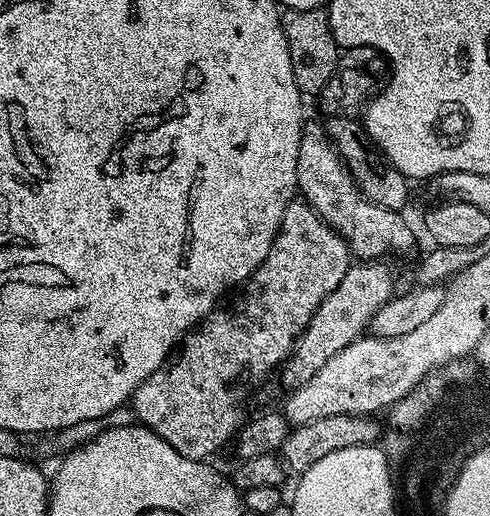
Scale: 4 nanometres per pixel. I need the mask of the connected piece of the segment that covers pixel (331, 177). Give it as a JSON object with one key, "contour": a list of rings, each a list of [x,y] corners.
{"contour":[[[304,123],[303,134],[299,137],[297,150],[298,195],[310,204],[331,229],[343,237],[351,247],[352,257],[363,262],[391,258],[387,256],[407,256],[415,248],[415,232],[407,225],[402,211],[394,212],[385,206],[377,206],[360,193],[357,182],[347,169],[347,163],[339,155],[338,148],[327,137],[327,129],[322,123]]]}

